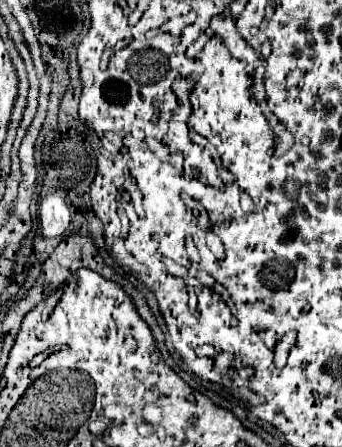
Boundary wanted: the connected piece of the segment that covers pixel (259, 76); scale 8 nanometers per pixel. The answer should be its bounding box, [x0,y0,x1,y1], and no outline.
[252,69,266,106]

